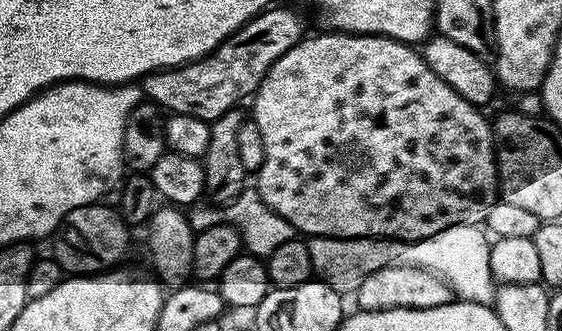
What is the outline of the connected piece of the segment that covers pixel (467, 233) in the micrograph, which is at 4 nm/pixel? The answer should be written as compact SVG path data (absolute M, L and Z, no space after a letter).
M480 225L446 227L446 231L438 231L438 235L430 235L421 241L393 241L386 237L308 237L307 242L313 270L329 285L337 286L344 291L360 285L362 279L366 279L366 275L374 271L382 271L384 267L391 265L409 265L410 267L422 267L441 277L452 288L453 294L459 300L473 301L487 306L491 306L496 300L498 282L490 271L492 241L489 234Z

